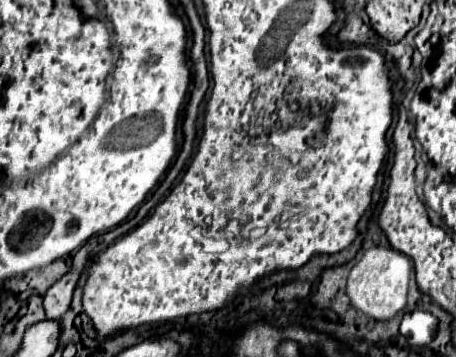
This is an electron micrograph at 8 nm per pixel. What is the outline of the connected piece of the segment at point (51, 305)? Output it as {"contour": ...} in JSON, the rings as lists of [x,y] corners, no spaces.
{"contour":[[[66,276],[66,278],[60,278],[48,288],[48,292],[44,296],[46,318],[54,318],[56,320],[70,308],[72,292],[74,292],[74,286],[77,286],[77,283],[76,280],[70,280]]]}

